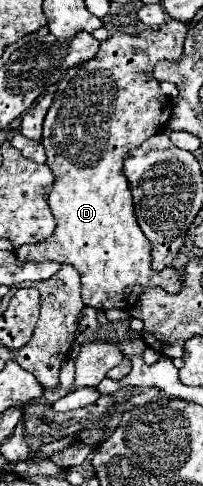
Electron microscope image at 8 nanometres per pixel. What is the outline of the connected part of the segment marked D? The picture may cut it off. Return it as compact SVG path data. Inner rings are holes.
M169 21L159 29L145 29L141 35L113 33L109 39L101 41L97 55L89 63L81 63L67 71L69 87L57 91L53 107L49 107L43 121L43 147L47 153L47 165L55 175L53 189L49 193L49 207L57 221L53 235L37 245L27 245L17 249L17 257L23 261L61 261L71 263L81 273L81 299L85 305L95 309L129 309L137 303L139 295L155 285L171 291L181 289L181 275L173 267L161 271L151 269L151 243L137 225L133 213L133 199L129 183L123 173L123 159L127 151L139 147L145 139L161 131L169 119L167 97L159 91L159 81L151 75L153 65L161 59L179 61L183 55L187 25L181 21Z

